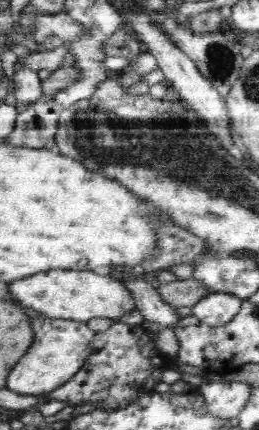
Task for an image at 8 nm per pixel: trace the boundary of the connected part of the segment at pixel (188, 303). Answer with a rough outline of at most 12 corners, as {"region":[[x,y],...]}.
{"region":[[194,278],[160,283],[157,292],[174,306],[192,307],[210,291]]}

